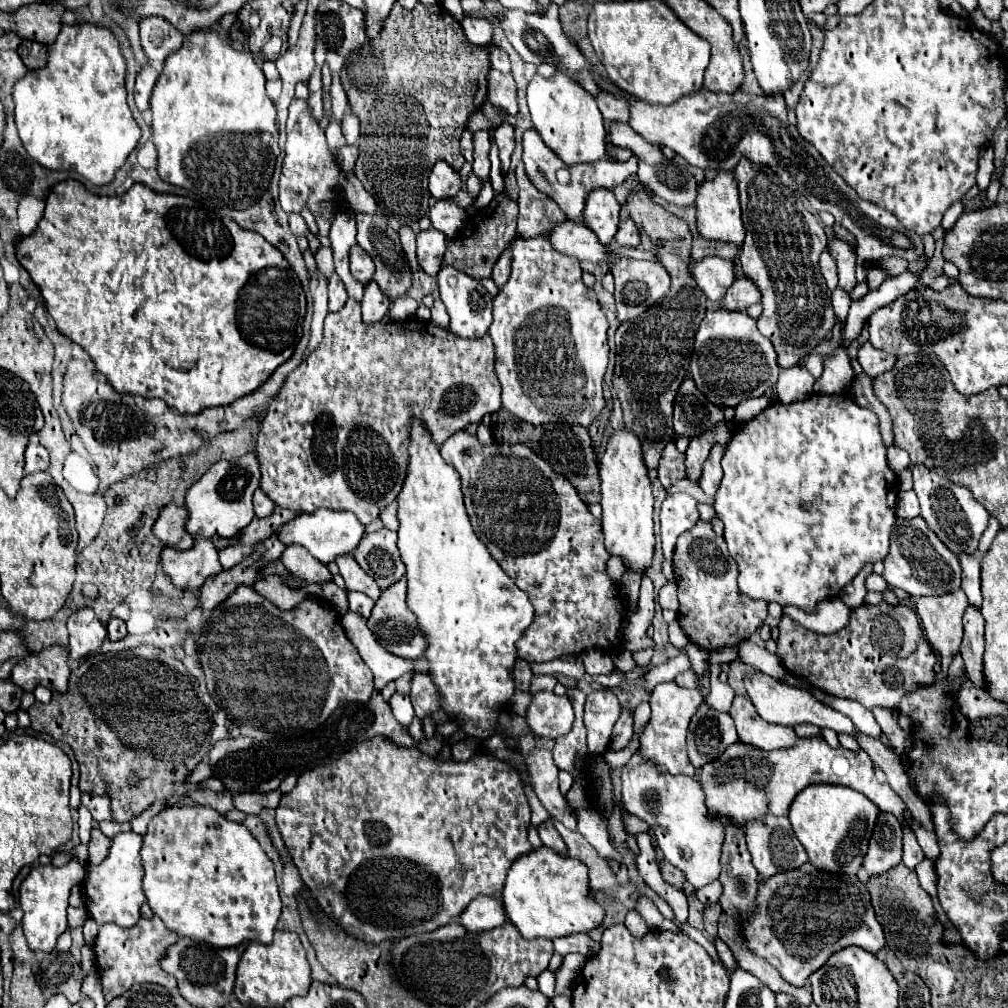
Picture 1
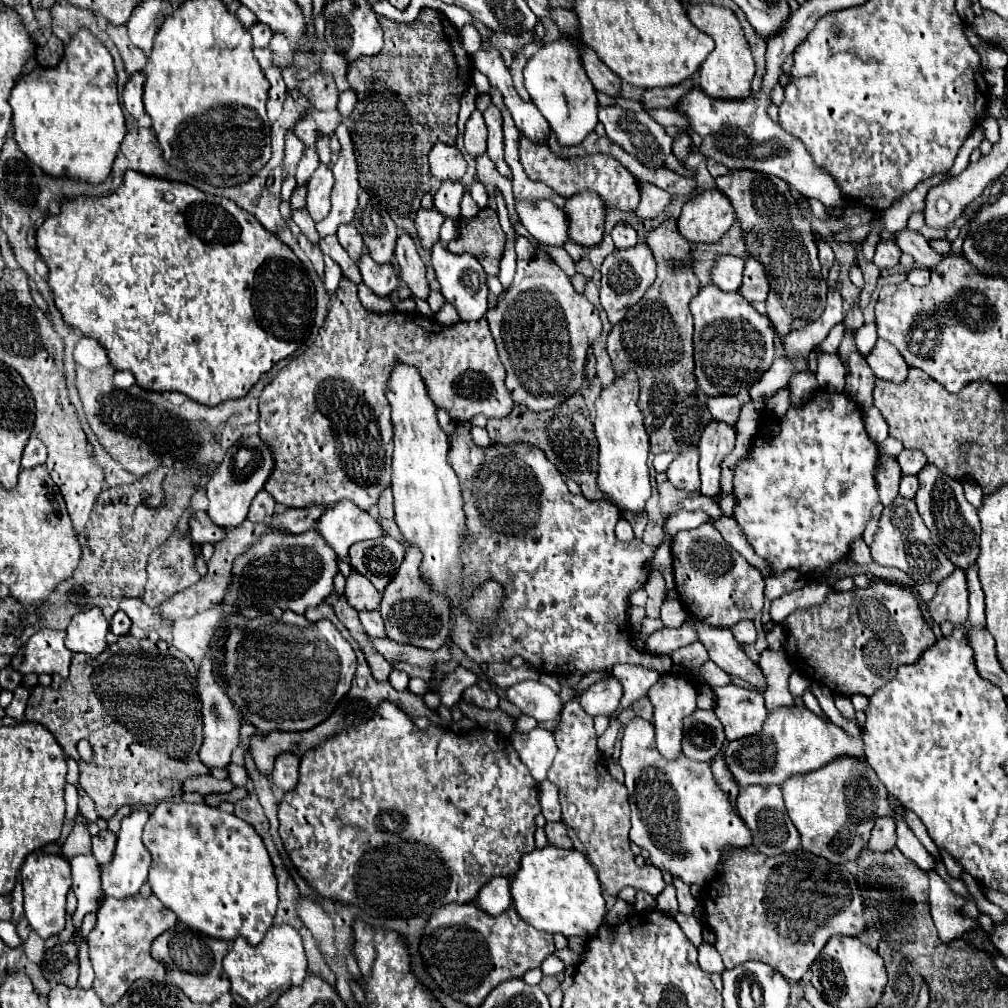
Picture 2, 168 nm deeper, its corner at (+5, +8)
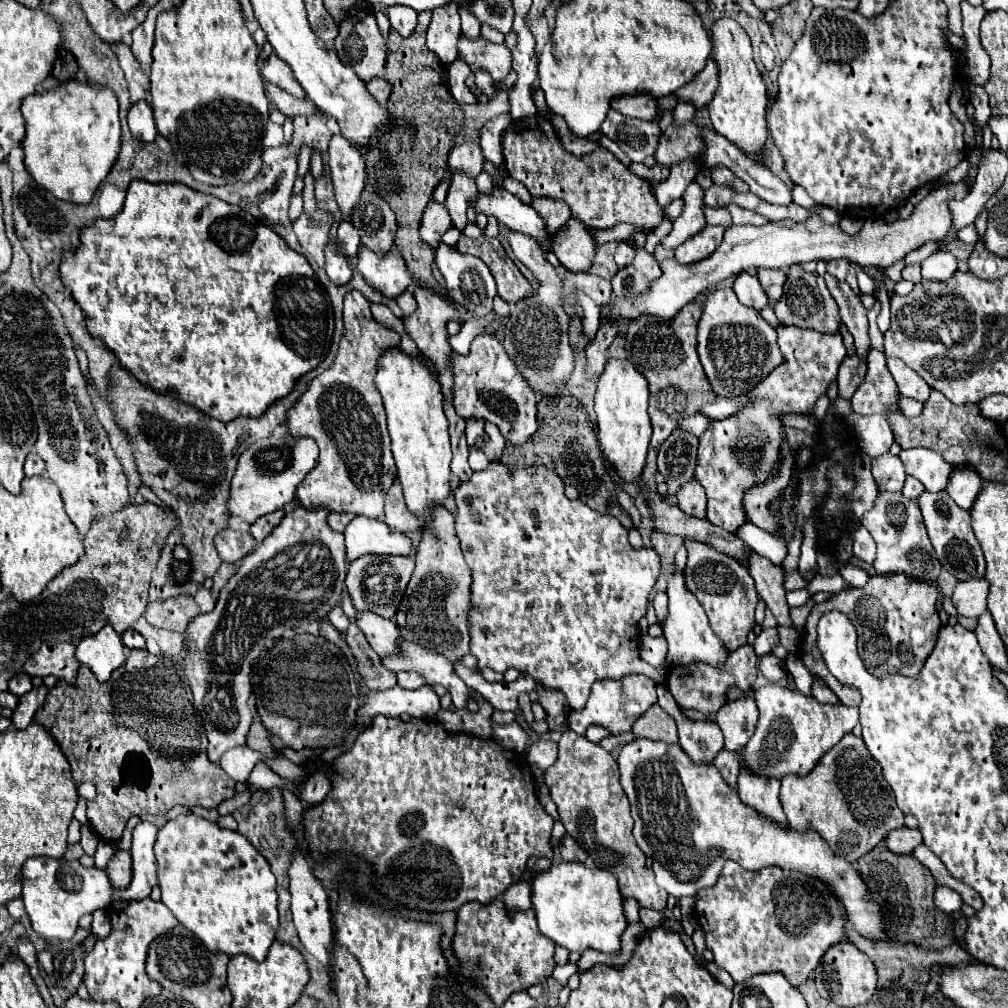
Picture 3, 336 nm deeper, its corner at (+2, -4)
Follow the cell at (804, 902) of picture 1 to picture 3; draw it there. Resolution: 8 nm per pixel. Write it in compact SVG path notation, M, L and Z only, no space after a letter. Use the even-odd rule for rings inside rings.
M725 862L717 884L711 888L703 888L695 894L695 920L705 932L707 948L715 956L715 964L725 968L735 982L745 982L747 978L763 972L781 972L793 986L797 986L797 978L801 984L807 982L807 976L819 966L825 950L839 940L845 940L843 918L845 910L837 904L837 898L829 894L829 888L823 882L817 882L803 874L793 874L789 870L781 870L777 866L767 866L761 870L745 870L735 862Z

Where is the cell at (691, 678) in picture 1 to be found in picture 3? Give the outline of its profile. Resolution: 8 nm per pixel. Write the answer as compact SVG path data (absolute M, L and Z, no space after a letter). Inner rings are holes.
M753 690L745 692L737 700L729 700L715 714L715 722L725 736L725 748L737 752L753 736L757 724L757 706Z

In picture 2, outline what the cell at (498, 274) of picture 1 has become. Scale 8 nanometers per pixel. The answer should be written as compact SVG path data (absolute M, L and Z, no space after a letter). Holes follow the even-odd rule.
M484 154L484 156L480 156L480 158L476 160L476 178L478 178L478 182L482 182L482 184L492 184L492 186L500 188L500 192L502 192L502 196L504 196L504 202L506 202L506 208L508 208L508 218L510 218L512 230L514 230L514 234L516 234L514 222L520 224L520 220L516 218L518 214L516 214L516 210L514 210L514 204L516 204L516 202L514 202L514 196L512 196L512 180L510 180L510 178L504 178L502 174L498 174L498 170L496 170L496 166L492 164L492 160L488 158L488 154Z

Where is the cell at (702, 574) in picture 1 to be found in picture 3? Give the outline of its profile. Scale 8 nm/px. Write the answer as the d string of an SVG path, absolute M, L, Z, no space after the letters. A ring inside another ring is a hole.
M685 540L685 548L689 550L687 566L685 566L685 584L691 594L697 596L705 614L709 618L709 626L723 642L723 646L733 652L747 644L747 634L755 624L755 606L757 606L757 590L755 582L741 562L713 550L711 546L703 546L695 540Z

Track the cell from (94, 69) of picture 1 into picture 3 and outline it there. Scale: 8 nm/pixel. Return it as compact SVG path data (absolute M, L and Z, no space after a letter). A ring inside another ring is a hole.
M69 80L43 94L27 96L21 110L27 122L27 136L23 142L27 172L55 198L89 204L121 148L119 104L115 94L103 86Z

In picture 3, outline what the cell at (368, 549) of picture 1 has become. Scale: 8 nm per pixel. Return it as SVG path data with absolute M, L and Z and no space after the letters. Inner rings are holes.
M369 554L369 556L361 556L361 558L353 560L347 568L345 586L349 590L355 610L369 610L387 620L393 620L393 616L397 614L397 608L403 600L403 594L405 594L405 588L407 588L413 568L415 568L415 560L411 556Z

